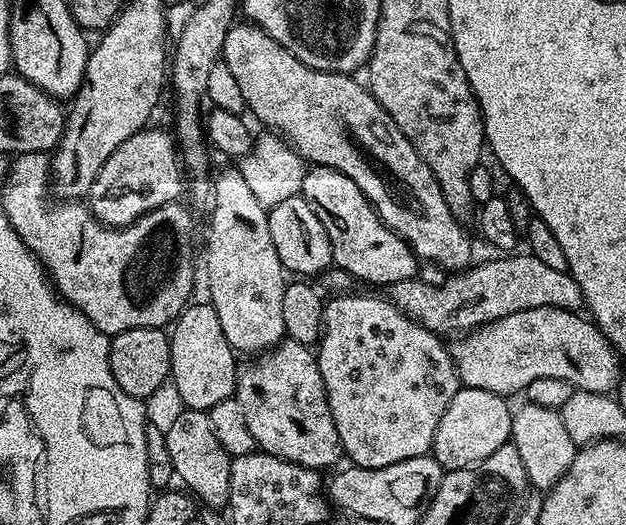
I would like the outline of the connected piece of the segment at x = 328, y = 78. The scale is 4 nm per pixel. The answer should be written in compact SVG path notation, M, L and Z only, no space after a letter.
M233 24L232 30L226 35L222 59L226 63L226 67L230 67L230 72L238 83L238 88L242 90L245 110L249 114L252 112L268 128L265 130L271 131L287 141L288 146L299 157L304 158L305 162L312 165L325 165L331 169L337 169L342 175L350 175L350 179L354 179L354 183L358 183L358 191L362 191L362 195L366 195L366 199L374 207L377 215L380 216L380 221L386 223L386 227L390 227L390 231L394 231L394 235L403 239L421 262L429 261L432 265L441 265L444 269L452 269L448 271L463 271L469 268L474 261L474 258L472 258L472 241L468 238L463 227L460 226L463 225L461 218L455 217L450 211L450 207L446 207L446 199L442 199L442 187L438 187L438 179L434 179L434 171L430 171L430 167L426 167L426 163L420 158L418 151L414 151L410 139L406 139L406 135L402 135L402 131L394 123L394 119L390 119L390 115L380 106L378 99L374 99L372 90L368 88L367 84L360 82L359 85L355 81L357 78L347 73L327 73L321 69L311 69L310 66L303 65L297 57L290 55L290 51L286 51L286 47L282 47L277 41L270 39L270 35L266 35L266 31L261 29L259 25L240 24Z

